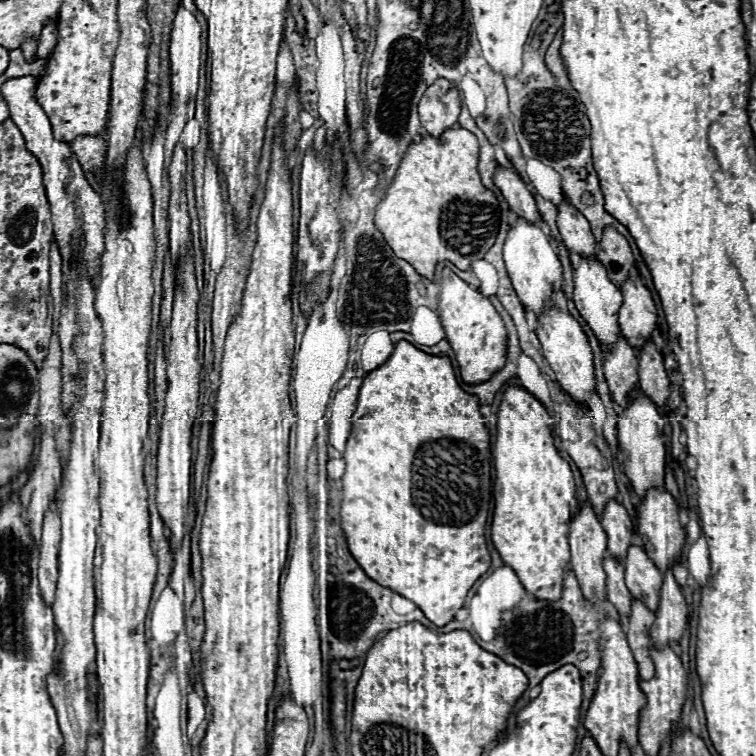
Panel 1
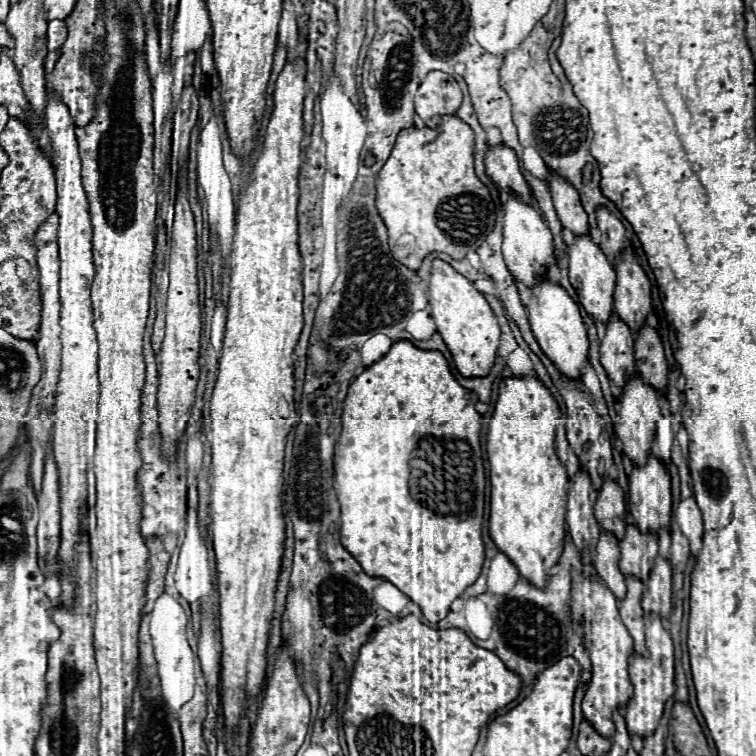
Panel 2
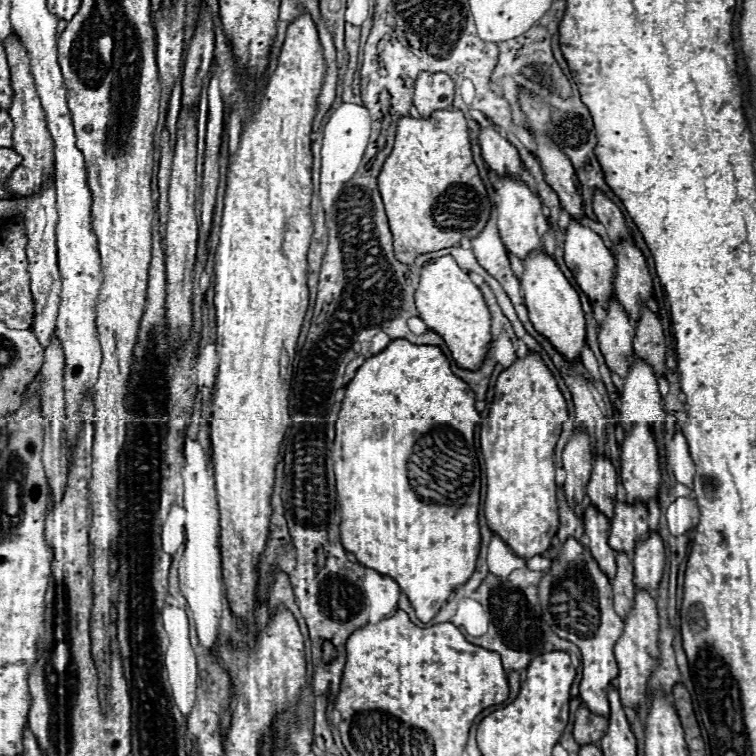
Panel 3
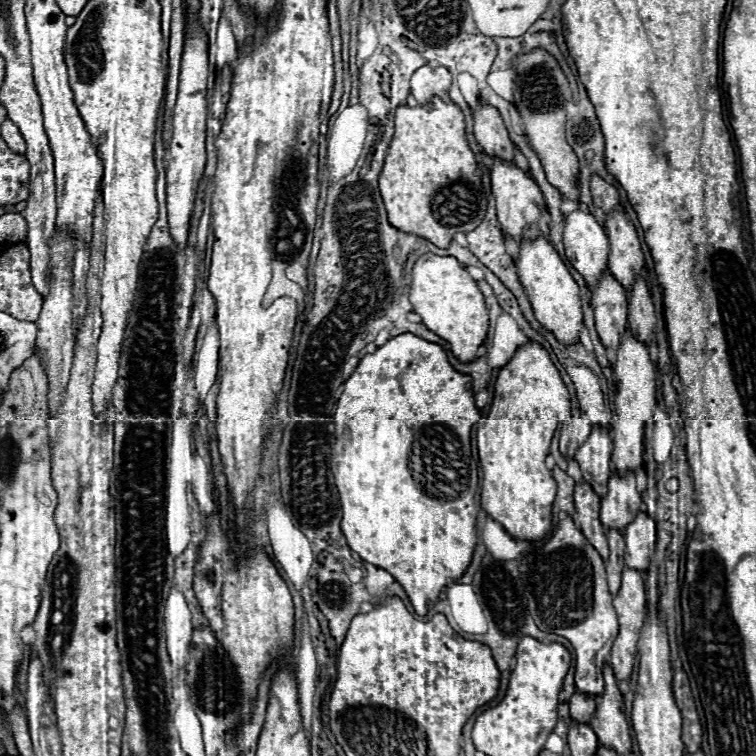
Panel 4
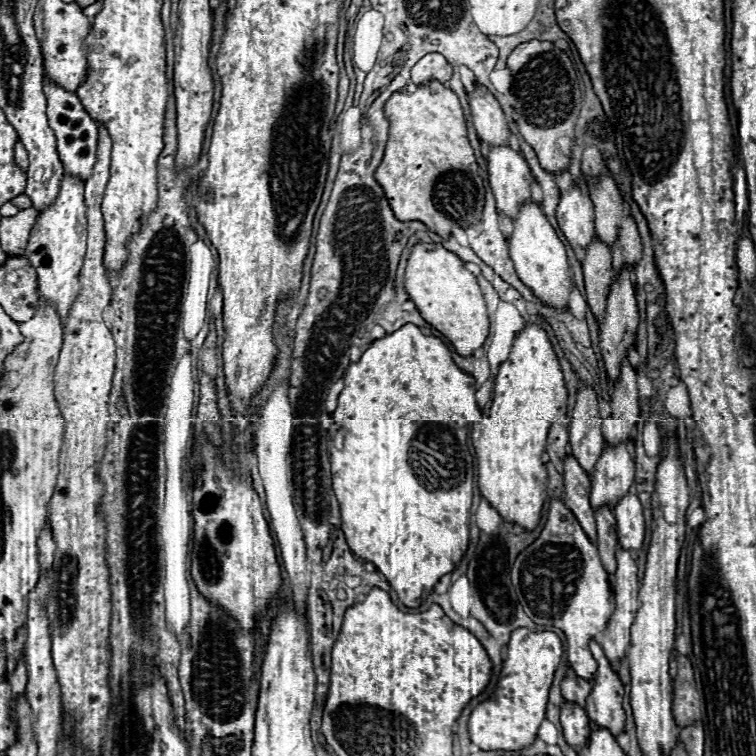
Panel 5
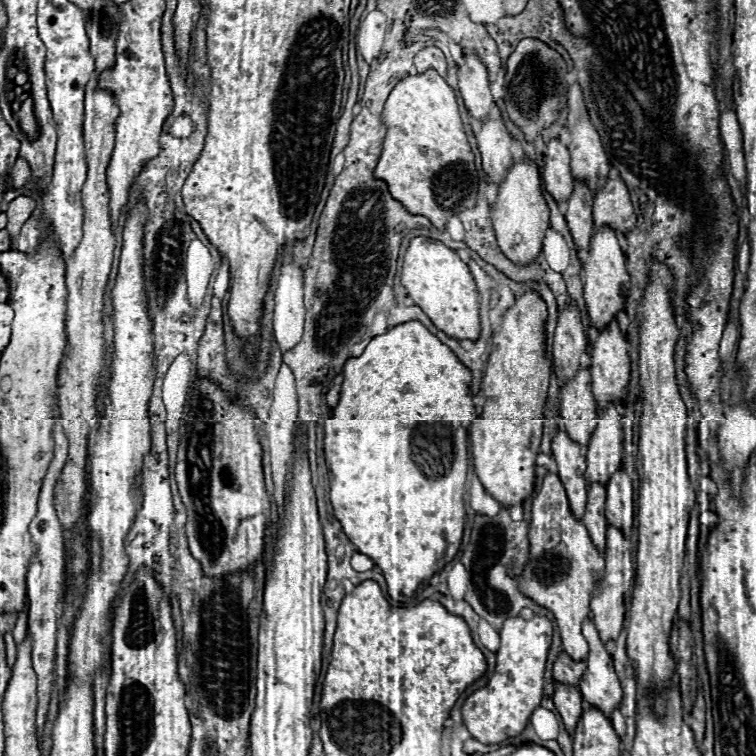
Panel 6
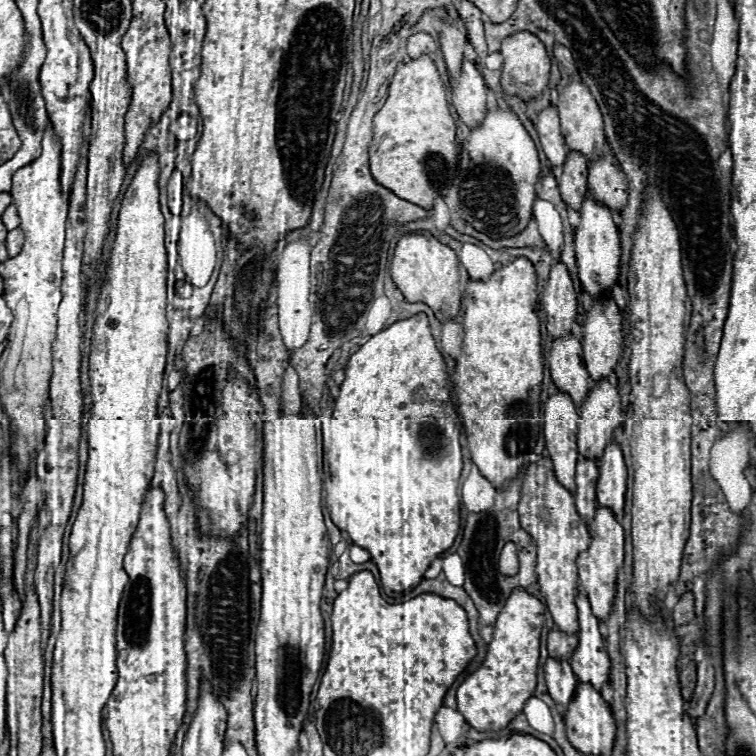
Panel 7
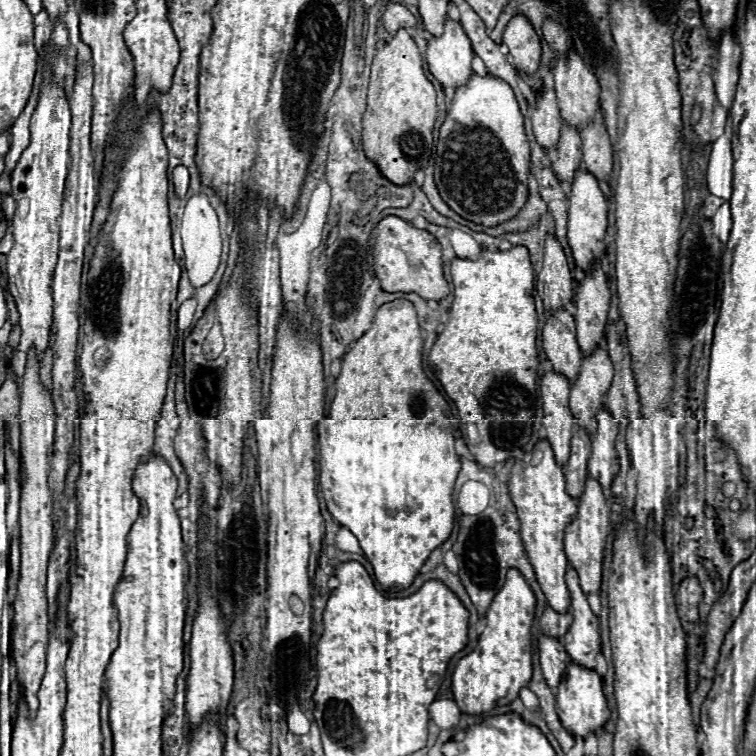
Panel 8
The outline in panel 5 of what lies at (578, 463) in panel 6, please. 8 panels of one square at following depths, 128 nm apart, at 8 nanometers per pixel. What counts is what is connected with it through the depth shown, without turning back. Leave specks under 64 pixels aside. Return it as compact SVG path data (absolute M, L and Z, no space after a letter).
M572 454L564 456L564 490L566 490L566 506L576 516L578 524L584 528L588 538L596 542L596 520L594 510L590 506L590 484L584 468L574 460Z

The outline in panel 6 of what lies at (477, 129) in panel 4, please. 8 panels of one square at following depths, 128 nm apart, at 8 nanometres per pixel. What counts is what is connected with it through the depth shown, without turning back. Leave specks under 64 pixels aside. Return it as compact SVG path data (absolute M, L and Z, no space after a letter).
M464 52L464 64L458 66L458 88L466 108L474 118L486 118L492 110L494 98L488 88L486 66L478 60L478 54Z

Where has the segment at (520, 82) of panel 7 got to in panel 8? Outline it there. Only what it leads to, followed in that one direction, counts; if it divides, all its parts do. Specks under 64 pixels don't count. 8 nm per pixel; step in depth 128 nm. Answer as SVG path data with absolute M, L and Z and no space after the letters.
M524 14L510 18L502 42L508 44L508 50L520 72L536 72L540 62L540 38Z

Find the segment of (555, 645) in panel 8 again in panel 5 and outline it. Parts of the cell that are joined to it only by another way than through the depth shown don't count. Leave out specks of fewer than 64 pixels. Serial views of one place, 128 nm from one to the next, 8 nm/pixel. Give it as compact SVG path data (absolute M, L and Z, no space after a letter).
M564 700L560 704L560 722L566 742L570 746L576 746L578 752L586 744L586 738L590 734L590 718L586 716L586 710L574 702Z

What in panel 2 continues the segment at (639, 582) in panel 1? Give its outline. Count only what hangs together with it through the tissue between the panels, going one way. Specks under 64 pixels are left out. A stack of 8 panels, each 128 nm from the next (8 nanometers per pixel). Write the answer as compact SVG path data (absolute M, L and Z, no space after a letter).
M628 524L624 538L620 538L620 570L622 574L634 574L642 582L648 578L654 556L658 554L656 536L642 532L638 526Z

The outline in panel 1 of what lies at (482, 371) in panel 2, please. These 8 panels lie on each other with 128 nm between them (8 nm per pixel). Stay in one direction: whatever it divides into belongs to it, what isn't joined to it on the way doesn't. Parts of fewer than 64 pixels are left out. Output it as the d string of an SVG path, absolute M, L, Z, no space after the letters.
M446 266L440 272L438 314L446 332L446 340L456 354L462 380L468 384L490 380L506 362L506 328L490 300Z

